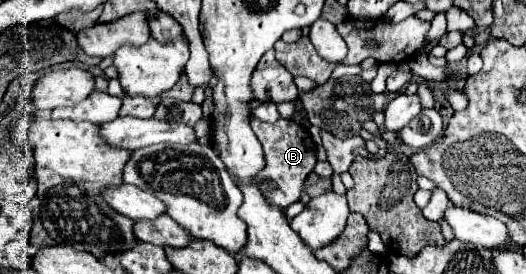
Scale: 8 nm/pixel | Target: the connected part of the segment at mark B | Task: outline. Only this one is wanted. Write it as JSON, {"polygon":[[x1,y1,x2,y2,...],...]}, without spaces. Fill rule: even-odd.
{"polygon":[[250,118,250,126,254,128,254,134,258,136,264,148,264,158,266,158,266,166,254,176,254,184,262,190,264,198,272,206,286,208,298,202,302,184,316,164,316,152,314,152,314,142,310,138,310,132,306,130,306,126,286,118,278,118,278,122,274,124,262,122,258,118]]}

